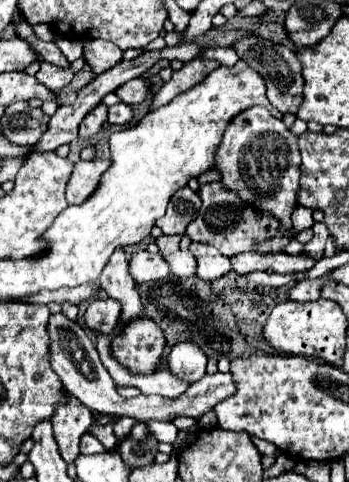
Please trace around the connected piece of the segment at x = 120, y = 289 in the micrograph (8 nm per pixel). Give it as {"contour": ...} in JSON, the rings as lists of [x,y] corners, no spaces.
{"contour":[[[116,249],[116,253],[112,253],[98,281],[102,291],[122,305],[122,315],[116,325],[116,333],[120,333],[122,325],[128,325],[128,321],[140,317],[142,313],[142,301],[140,295],[136,295],[136,283],[128,273],[128,261],[122,249]]]}

